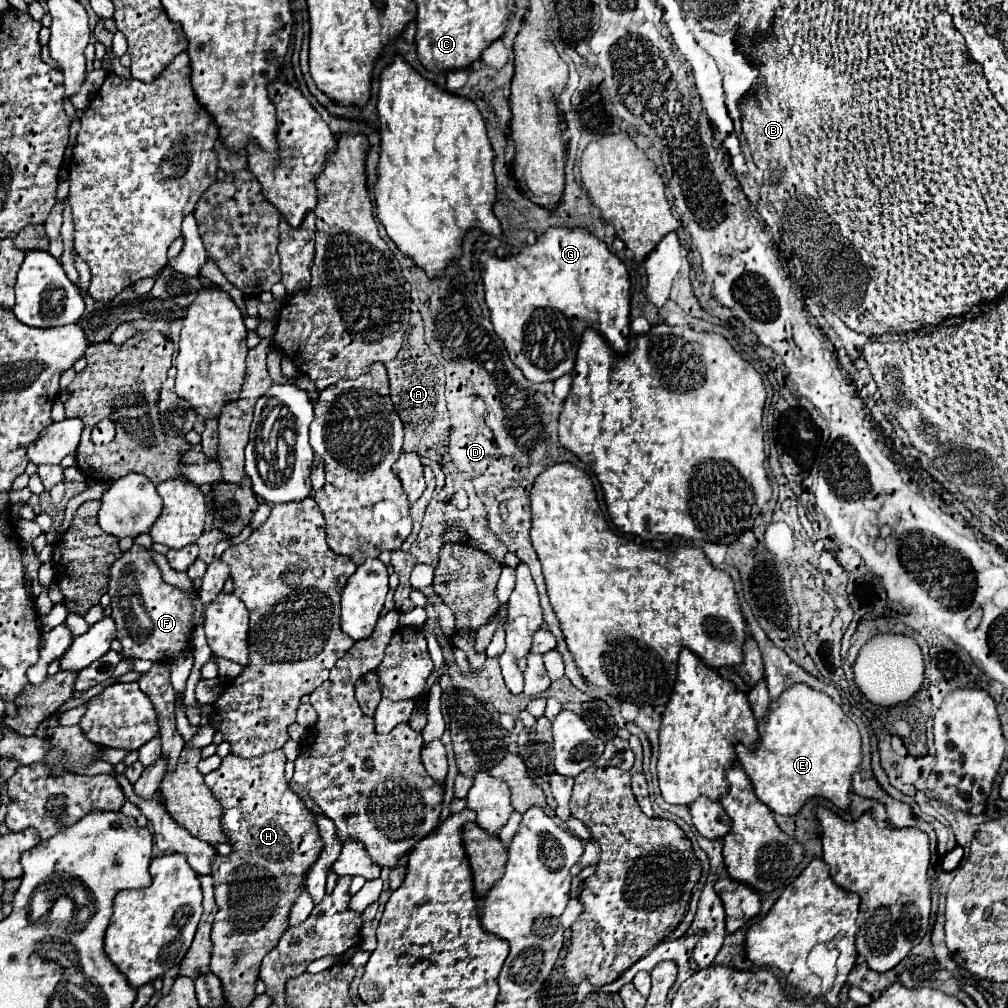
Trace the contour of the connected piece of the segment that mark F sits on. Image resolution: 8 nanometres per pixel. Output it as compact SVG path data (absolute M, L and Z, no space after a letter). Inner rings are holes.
M134 544L122 554L110 568L110 590L112 596L112 620L116 622L116 638L122 644L124 658L140 658L152 662L172 662L184 650L190 650L190 638L194 630L194 606L190 594L164 582L152 554Z

